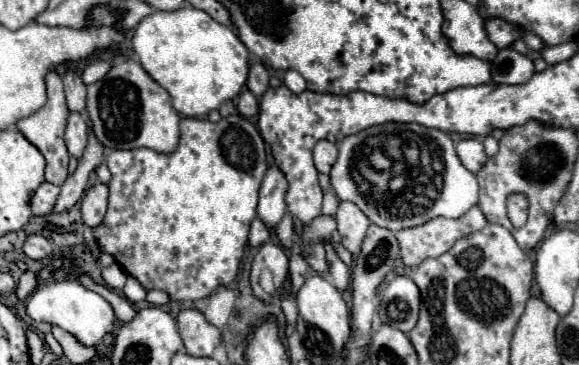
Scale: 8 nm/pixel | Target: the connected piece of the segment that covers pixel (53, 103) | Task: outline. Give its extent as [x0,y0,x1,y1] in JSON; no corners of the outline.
[16,71,70,185]

